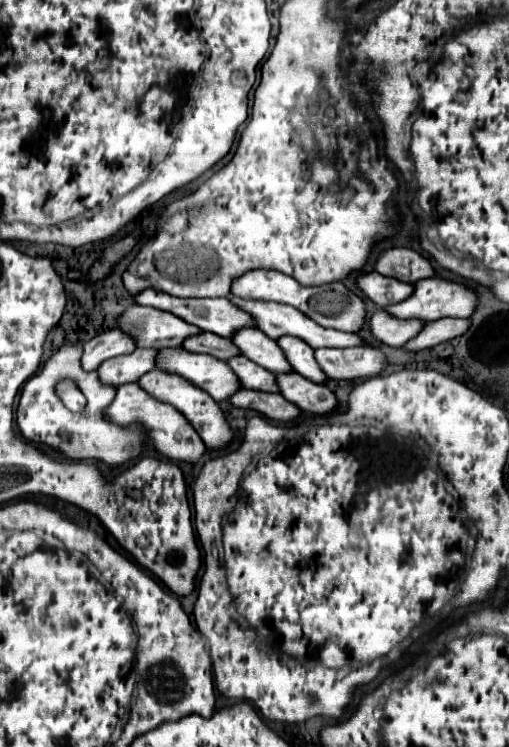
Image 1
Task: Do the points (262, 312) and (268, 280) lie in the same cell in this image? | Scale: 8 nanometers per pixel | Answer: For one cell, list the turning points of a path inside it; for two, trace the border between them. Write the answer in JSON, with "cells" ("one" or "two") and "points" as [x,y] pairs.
{"cells":"two","points":[[231,294],[243,300],[291,305],[298,309],[298,311],[302,311],[310,319],[316,321],[318,325],[340,331]]}

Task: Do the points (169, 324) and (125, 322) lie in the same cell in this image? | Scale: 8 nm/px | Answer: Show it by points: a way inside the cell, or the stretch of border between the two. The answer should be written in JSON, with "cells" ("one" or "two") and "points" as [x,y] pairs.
{"cells":"one","points":[[148,319]]}

